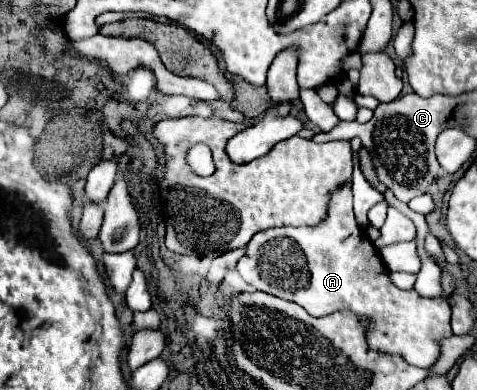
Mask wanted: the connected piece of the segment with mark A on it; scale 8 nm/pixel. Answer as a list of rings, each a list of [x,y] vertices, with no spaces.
[[[350,184],[332,192],[328,214],[318,226],[282,226],[258,232],[236,268],[246,284],[296,302],[312,316],[338,310],[354,312],[368,326],[366,342],[372,350],[398,354],[410,366],[432,368],[440,358],[440,340],[452,336],[448,300],[422,298],[416,290],[400,290],[392,284],[380,252],[356,222]]]

